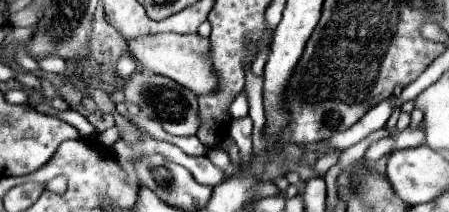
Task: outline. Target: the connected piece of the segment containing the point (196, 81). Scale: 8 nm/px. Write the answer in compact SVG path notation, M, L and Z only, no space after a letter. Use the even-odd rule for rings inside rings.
M160 33L160 35L148 35L134 41L128 41L130 55L140 61L140 65L152 73L164 75L174 79L176 83L184 85L186 89L192 89L196 95L200 93L212 93L218 87L218 77L212 69L210 59L210 39L200 37L198 33L192 35L176 35L176 33Z

